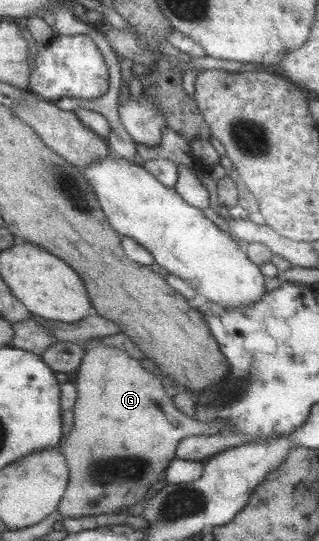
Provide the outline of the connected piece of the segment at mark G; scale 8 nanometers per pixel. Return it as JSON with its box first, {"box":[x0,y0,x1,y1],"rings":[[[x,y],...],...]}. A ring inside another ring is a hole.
{"box":[57,339,230,516],"rings":[[[96,339],[87,340],[87,348],[83,352],[83,356],[76,369],[76,383],[75,388],[77,391],[76,403],[73,405],[71,412],[73,413],[72,428],[69,432],[62,436],[62,440],[57,446],[67,463],[68,479],[66,491],[61,497],[60,503],[58,504],[57,510],[61,515],[65,516],[85,516],[105,513],[115,513],[116,509],[122,507],[122,505],[132,506],[136,501],[140,501],[147,497],[150,492],[158,486],[161,482],[159,475],[161,471],[165,469],[168,462],[175,458],[176,444],[185,437],[188,436],[207,436],[212,434],[218,434],[222,432],[230,432],[230,424],[228,422],[222,422],[222,420],[213,420],[210,423],[198,422],[196,419],[192,419],[189,416],[182,414],[172,403],[171,397],[164,391],[161,378],[154,376],[152,372],[146,371],[140,364],[140,360],[130,357],[123,349],[104,345]]]}

